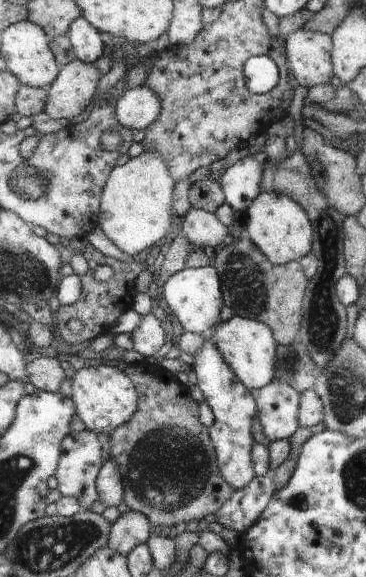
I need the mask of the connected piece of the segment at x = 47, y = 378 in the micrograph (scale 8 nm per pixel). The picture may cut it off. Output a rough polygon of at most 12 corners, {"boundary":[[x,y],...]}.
{"boundary":[[42,356],[27,367],[39,390],[61,392],[67,379],[56,358]]}

